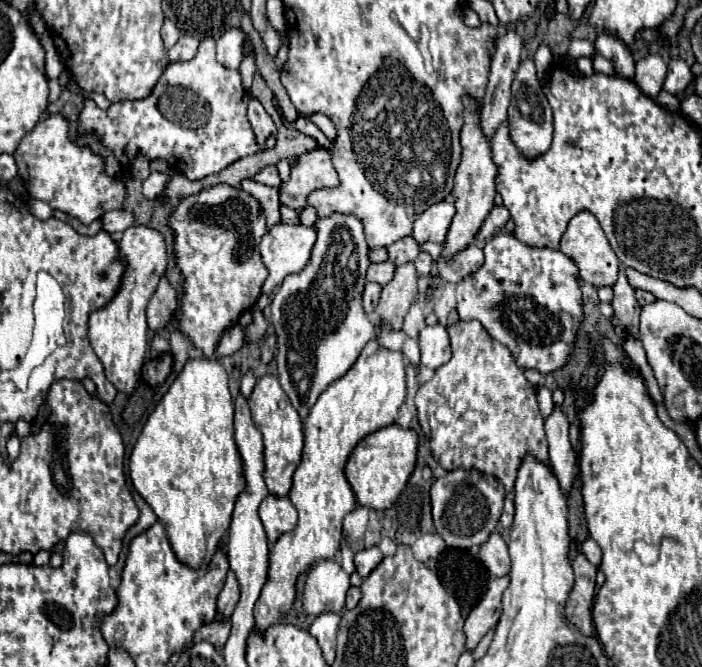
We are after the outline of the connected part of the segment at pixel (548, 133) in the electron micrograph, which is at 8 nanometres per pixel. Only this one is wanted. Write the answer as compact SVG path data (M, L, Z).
M532 56L522 60L522 64L514 76L512 100L510 100L510 108L508 108L508 122L510 122L512 140L524 156L534 158L534 156L544 154L550 148L550 142L552 142L552 110L550 110L550 104L548 104L542 88L540 88L540 80L536 76Z

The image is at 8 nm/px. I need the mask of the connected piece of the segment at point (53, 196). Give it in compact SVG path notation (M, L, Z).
M48 114L40 118L32 132L28 132L14 152L18 174L28 192L36 200L48 202L54 210L78 218L84 226L102 218L104 212L120 210L128 198L122 180L106 174L104 156L94 154L90 146L78 146L68 138L70 122L62 114Z

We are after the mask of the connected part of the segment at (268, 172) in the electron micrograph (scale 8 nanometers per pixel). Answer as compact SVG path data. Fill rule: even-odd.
M266 166L266 168L262 168L252 180L254 180L254 182L260 182L260 184L266 184L266 186L272 186L272 188L278 188L278 186L282 184L276 166Z

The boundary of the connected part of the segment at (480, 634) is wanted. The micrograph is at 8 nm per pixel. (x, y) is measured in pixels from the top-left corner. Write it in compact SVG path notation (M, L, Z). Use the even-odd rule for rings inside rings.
M492 578L488 584L488 592L484 594L482 602L468 614L466 624L464 624L464 632L466 632L466 650L474 650L478 646L478 642L484 638L484 634L488 630L494 630L500 618L500 610L502 610L502 594L508 588L510 578Z

